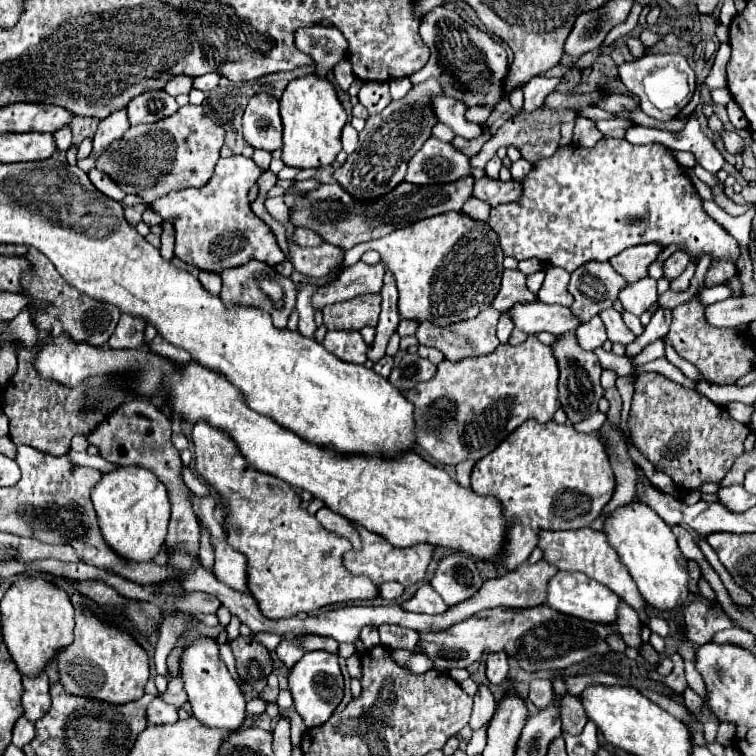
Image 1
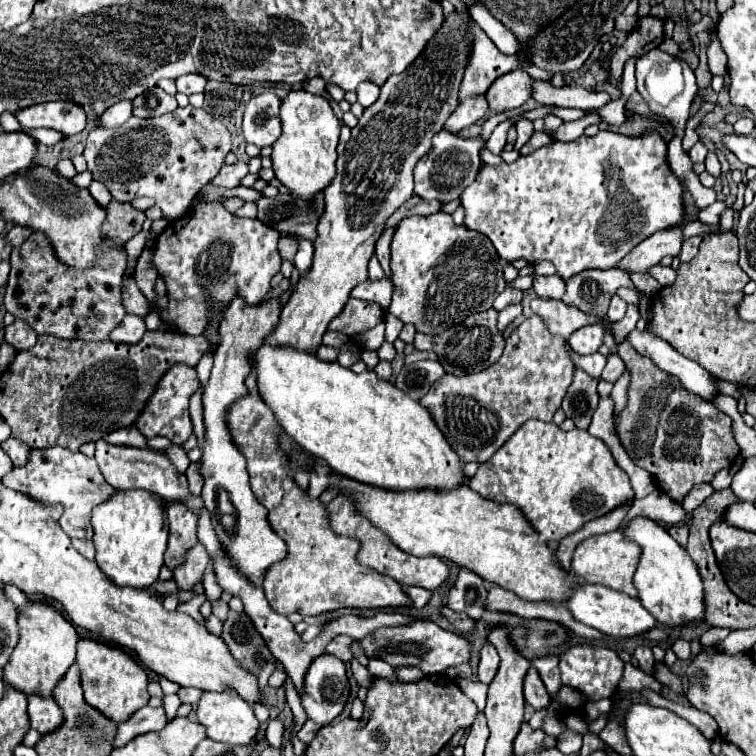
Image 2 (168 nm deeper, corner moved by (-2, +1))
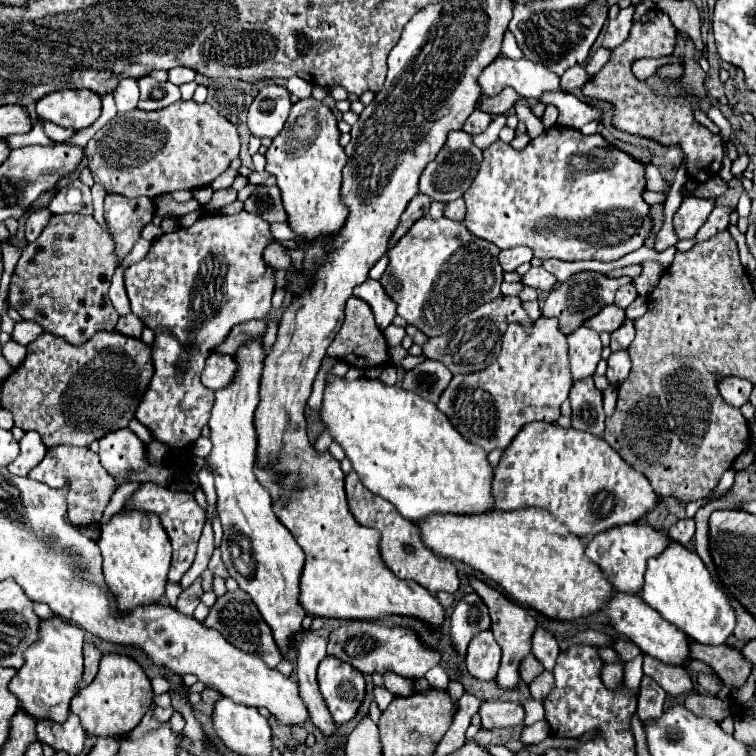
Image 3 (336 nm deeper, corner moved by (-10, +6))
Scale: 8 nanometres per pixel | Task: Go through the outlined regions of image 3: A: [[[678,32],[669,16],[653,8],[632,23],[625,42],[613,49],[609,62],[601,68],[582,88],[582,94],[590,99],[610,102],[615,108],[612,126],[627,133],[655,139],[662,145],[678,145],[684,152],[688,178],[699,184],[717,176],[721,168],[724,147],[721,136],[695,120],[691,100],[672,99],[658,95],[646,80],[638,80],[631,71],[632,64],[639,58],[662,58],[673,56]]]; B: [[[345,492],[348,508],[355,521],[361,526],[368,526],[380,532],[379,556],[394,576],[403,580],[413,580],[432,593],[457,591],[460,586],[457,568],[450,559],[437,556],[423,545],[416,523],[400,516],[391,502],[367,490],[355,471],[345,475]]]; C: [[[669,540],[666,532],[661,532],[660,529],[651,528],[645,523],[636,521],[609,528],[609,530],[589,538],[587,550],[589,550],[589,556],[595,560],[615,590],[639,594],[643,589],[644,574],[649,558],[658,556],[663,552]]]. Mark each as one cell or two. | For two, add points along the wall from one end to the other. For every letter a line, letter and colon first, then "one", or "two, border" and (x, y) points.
A: one
B: one
C: one

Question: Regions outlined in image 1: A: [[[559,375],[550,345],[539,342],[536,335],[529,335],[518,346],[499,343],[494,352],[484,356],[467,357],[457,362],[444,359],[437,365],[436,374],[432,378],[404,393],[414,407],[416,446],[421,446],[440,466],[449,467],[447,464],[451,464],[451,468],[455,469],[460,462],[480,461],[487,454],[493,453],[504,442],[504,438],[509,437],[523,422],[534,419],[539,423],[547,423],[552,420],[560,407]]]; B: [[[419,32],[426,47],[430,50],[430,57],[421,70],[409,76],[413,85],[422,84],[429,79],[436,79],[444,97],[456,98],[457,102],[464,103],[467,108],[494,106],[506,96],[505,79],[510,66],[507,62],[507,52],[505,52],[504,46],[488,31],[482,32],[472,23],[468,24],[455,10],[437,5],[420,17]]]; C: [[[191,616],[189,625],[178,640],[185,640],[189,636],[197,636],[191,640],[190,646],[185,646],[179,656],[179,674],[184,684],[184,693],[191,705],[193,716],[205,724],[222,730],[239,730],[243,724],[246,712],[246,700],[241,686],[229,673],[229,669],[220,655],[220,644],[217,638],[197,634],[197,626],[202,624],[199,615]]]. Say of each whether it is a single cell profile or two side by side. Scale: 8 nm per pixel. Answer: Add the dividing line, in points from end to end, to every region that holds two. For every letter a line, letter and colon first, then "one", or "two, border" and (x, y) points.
A: one
B: one
C: one

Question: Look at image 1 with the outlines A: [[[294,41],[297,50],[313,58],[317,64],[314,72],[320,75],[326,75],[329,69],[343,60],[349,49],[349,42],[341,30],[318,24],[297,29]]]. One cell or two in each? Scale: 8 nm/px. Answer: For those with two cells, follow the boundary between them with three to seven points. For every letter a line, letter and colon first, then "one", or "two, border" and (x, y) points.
A: one

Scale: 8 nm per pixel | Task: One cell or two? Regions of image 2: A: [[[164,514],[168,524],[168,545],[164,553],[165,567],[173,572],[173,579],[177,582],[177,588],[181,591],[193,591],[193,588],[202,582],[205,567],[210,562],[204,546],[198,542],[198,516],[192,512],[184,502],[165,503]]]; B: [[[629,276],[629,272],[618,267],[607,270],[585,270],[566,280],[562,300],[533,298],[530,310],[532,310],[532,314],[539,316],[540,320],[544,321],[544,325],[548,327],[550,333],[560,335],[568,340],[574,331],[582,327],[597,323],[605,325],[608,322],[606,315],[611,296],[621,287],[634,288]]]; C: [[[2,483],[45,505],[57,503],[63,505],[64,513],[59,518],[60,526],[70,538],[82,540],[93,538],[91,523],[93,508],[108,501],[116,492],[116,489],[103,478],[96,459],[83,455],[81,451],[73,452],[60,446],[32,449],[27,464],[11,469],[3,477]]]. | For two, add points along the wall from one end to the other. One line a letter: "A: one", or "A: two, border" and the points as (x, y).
A: two, border (198, 542), (185, 555), (183, 563), (172, 571)
B: two, border (562, 301), (584, 312), (593, 313), (605, 318)
C: one

